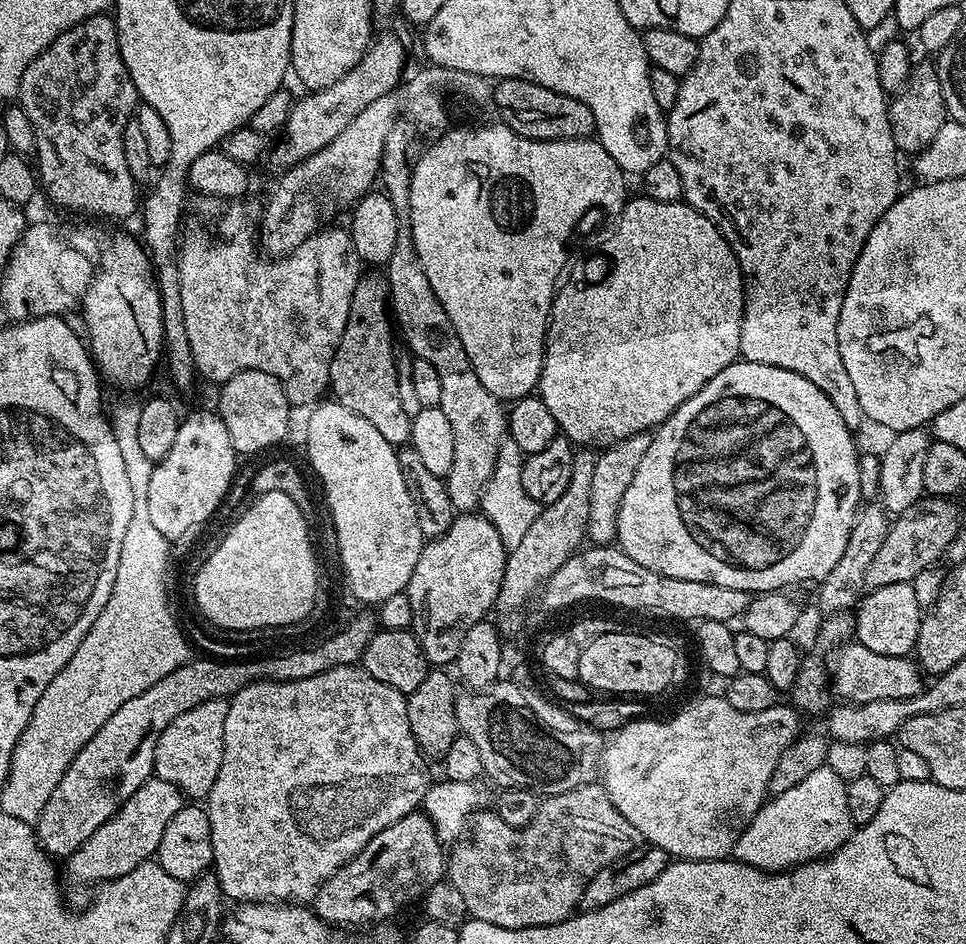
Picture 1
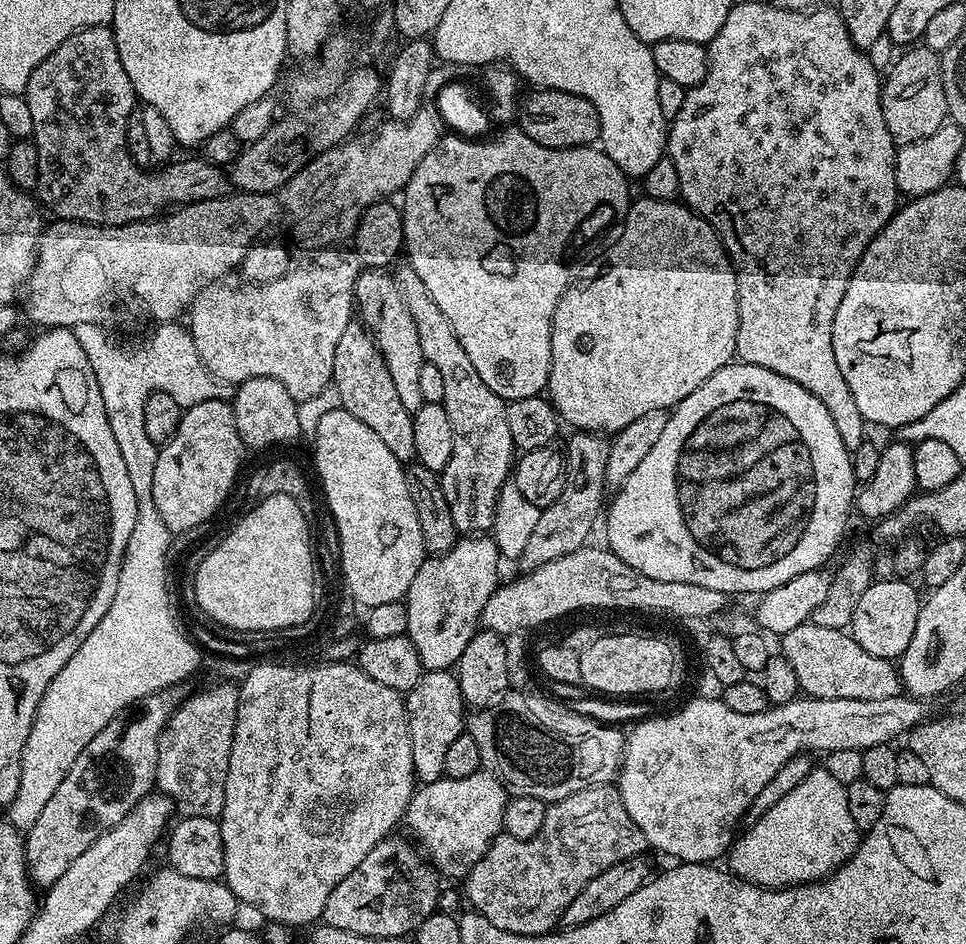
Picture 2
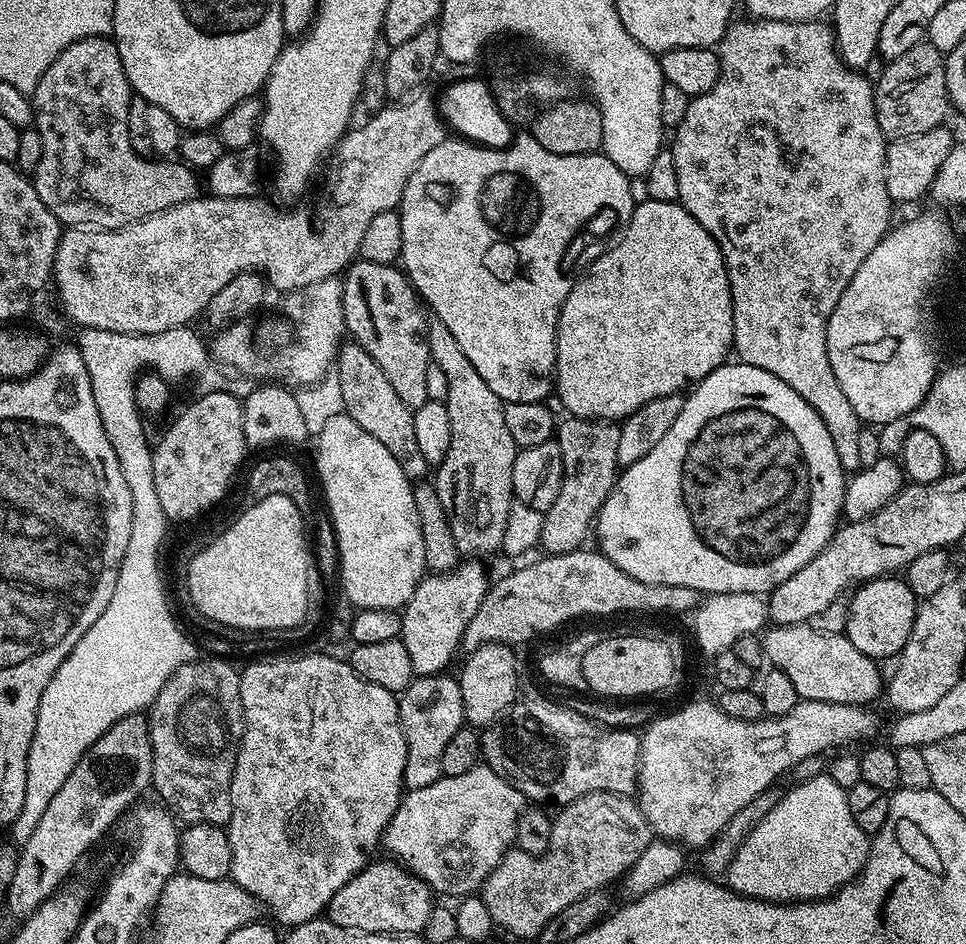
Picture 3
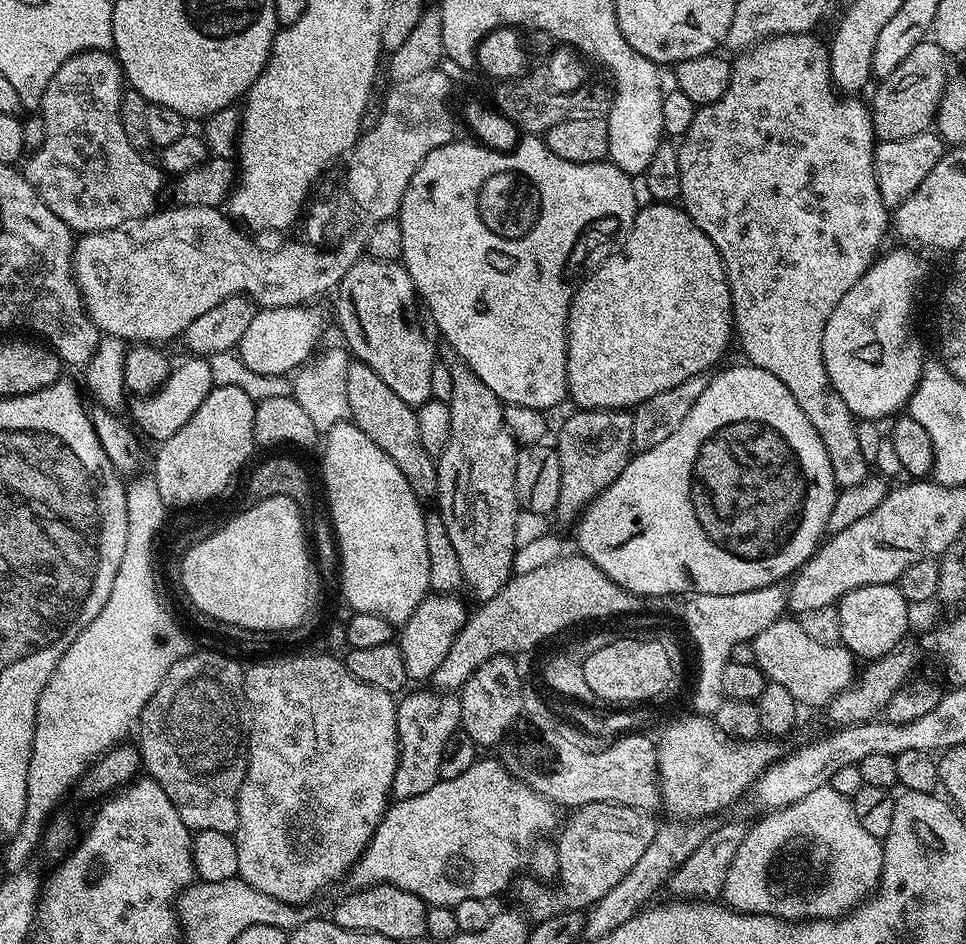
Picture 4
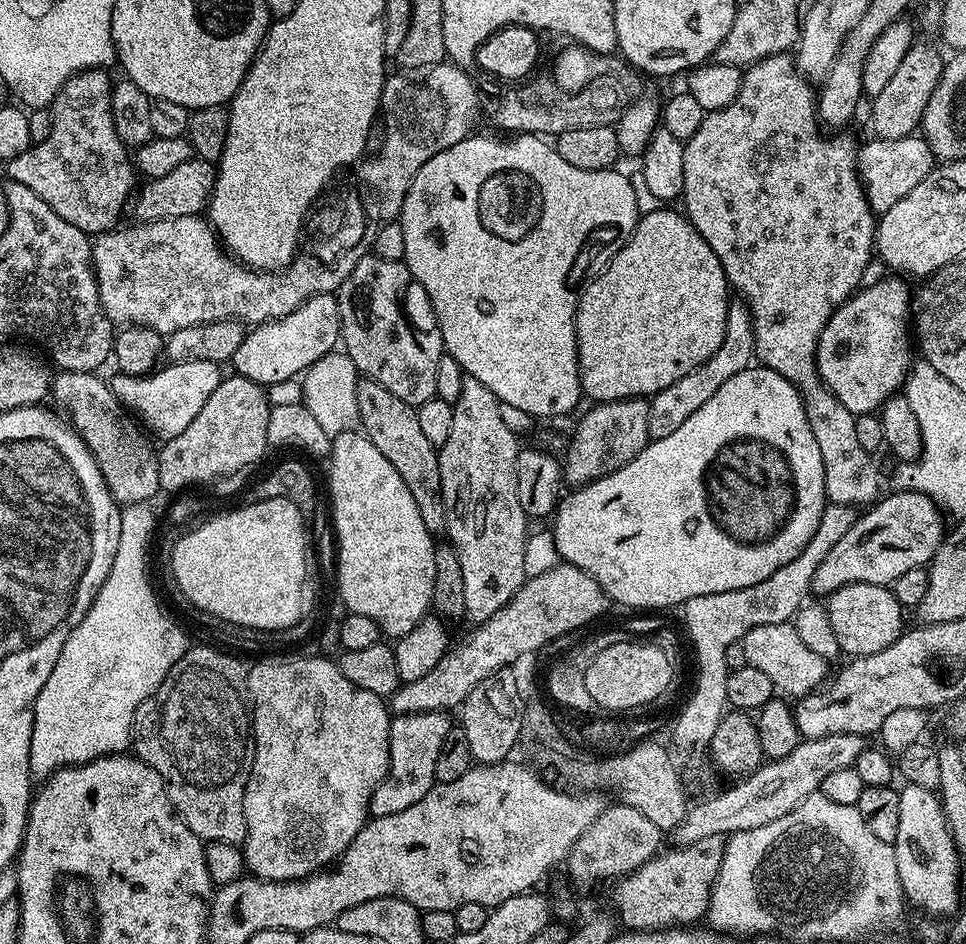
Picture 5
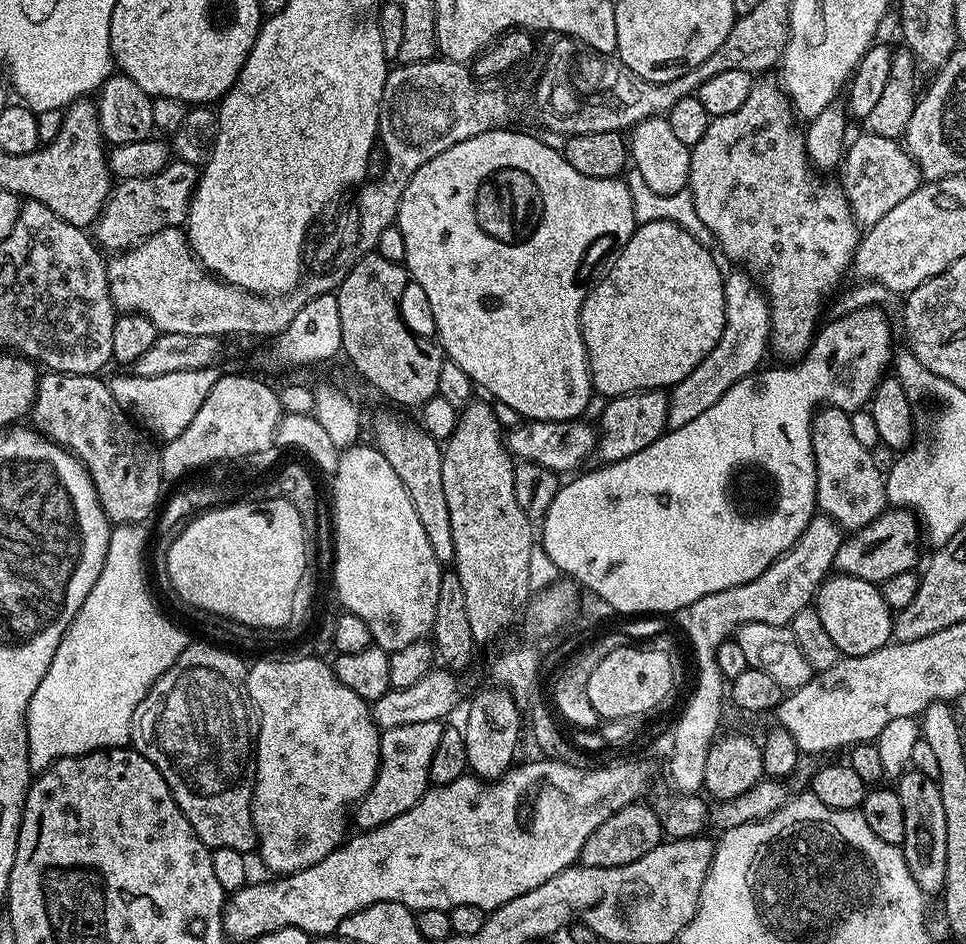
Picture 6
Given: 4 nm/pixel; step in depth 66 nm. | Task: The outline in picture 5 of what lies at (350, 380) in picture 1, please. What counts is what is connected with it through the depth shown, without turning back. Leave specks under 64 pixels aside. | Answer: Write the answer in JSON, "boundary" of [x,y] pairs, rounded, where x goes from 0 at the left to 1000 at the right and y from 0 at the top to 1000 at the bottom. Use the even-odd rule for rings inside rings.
{"boundary":[[[380,400],[374,401],[369,411],[372,452],[381,466],[387,468],[391,477],[395,477],[400,489],[412,498],[416,511],[420,511],[420,519],[424,519],[424,524],[433,535],[437,553],[441,553],[441,561],[448,566],[459,565],[462,560],[462,532],[458,528],[455,481],[434,453],[431,432],[416,426],[416,422],[409,417],[404,417],[400,409],[391,409],[391,405]]]}

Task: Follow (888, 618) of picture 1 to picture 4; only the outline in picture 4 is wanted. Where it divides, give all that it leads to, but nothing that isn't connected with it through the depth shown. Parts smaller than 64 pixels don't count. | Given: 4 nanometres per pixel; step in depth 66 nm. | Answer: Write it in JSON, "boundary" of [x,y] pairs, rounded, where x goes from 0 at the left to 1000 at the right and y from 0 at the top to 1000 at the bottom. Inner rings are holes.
{"boundary":[[[906,619],[880,625],[867,638],[870,682],[894,701],[929,690],[937,681],[942,641],[928,619]],[[936,678],[936,679],[935,679]]]}

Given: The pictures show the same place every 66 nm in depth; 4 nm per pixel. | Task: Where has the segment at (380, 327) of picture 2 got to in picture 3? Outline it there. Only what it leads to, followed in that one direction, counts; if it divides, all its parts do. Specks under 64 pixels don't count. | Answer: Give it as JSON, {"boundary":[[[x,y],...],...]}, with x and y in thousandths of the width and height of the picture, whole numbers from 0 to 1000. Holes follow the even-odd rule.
{"boundary":[[[370,274],[360,281],[354,292],[356,310],[356,345],[359,355],[375,367],[391,383],[400,396],[408,417],[430,433],[443,425],[441,392],[447,385],[443,370],[443,340],[440,323],[425,297],[410,280],[392,280]],[[440,331],[440,335],[439,335]]]}

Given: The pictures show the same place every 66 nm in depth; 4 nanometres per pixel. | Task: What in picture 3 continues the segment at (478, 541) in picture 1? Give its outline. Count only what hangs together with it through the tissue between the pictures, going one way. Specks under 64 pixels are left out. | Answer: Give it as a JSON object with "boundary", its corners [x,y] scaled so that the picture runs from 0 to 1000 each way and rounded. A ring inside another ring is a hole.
{"boundary":[[[484,591],[466,606],[440,609],[424,638],[418,641],[413,678],[424,692],[424,706],[431,716],[457,715],[472,690],[477,690],[482,663],[487,663],[487,655],[499,642],[499,633],[503,633],[507,622],[505,606],[497,597],[500,596],[496,592]]]}

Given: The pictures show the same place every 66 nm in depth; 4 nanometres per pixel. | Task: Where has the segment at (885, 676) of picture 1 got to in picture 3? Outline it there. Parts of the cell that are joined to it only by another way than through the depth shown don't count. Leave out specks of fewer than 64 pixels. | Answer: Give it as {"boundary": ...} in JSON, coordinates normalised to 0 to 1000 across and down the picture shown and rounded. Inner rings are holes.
{"boundary":[[[840,660],[804,661],[796,664],[789,677],[792,700],[818,718],[829,742],[899,748],[910,733],[912,736],[912,704],[892,693],[892,689],[888,689],[888,684],[873,672],[848,669],[841,665]]]}

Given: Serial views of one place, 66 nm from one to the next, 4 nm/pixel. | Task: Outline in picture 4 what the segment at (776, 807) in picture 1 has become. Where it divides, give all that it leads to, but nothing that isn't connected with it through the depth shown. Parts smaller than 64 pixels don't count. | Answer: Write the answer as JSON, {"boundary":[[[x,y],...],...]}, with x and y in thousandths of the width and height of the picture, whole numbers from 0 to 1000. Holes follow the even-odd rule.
{"boundary":[[[860,833],[842,837],[834,845],[786,867],[783,874],[775,876],[768,896],[764,896],[764,905],[760,905],[760,913],[756,913],[747,946],[748,957],[754,961],[825,977],[837,972],[864,975],[893,958],[911,940],[915,895],[888,871],[881,846]]]}

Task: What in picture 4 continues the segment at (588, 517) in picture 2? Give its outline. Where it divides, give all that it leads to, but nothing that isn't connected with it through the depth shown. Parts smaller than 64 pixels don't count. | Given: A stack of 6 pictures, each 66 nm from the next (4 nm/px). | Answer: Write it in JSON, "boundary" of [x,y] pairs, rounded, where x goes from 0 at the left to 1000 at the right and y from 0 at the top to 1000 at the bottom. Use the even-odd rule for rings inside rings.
{"boundary":[[[606,432],[593,435],[593,441],[584,445],[580,459],[573,465],[573,474],[578,481],[578,494],[582,494],[582,519],[578,523],[578,536],[576,537],[575,550],[582,554],[591,556],[599,551],[600,543],[609,537],[616,525],[623,523],[648,498],[650,488],[656,482],[654,474],[654,436],[644,432]]]}

